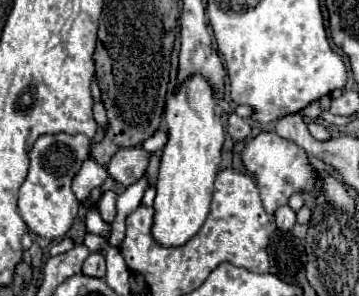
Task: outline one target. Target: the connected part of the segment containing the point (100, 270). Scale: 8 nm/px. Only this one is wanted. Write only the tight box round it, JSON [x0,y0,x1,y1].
[82,253,106,279]

